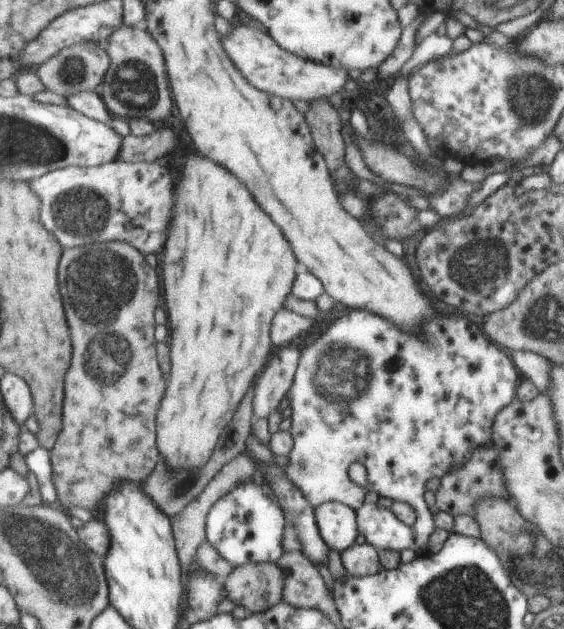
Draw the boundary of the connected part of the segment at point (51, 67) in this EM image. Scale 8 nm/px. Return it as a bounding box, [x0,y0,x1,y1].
[37,42,111,97]

